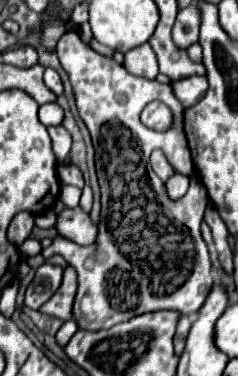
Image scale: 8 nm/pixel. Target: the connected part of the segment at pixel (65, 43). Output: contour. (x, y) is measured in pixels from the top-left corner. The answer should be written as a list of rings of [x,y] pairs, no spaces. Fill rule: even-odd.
[[[66,31],[60,37],[56,55],[60,59],[60,65],[70,77],[80,119],[86,123],[92,137],[92,145],[96,149],[96,173],[98,173],[100,201],[102,201],[98,237],[92,245],[76,245],[56,233],[56,237],[52,239],[52,245],[41,252],[45,259],[62,253],[68,265],[72,265],[78,273],[78,293],[74,301],[74,319],[78,321],[78,327],[88,331],[110,329],[116,323],[128,321],[132,315],[160,311],[160,309],[174,309],[182,315],[196,313],[202,307],[212,287],[210,255],[200,233],[200,223],[208,201],[206,191],[198,179],[196,181],[192,179],[188,193],[180,201],[172,201],[168,199],[164,181],[150,167],[150,153],[154,149],[162,149],[170,165],[174,167],[174,171],[180,171],[188,177],[194,175],[188,141],[184,139],[184,129],[180,129],[180,113],[184,113],[182,111],[184,107],[176,101],[170,85],[162,85],[158,81],[148,81],[144,77],[130,75],[112,57],[104,57],[98,51],[94,51],[88,43],[84,43],[76,31]],[[150,101],[162,101],[172,109],[172,117],[176,117],[176,121],[172,121],[172,129],[154,131],[140,121],[140,113]]]

